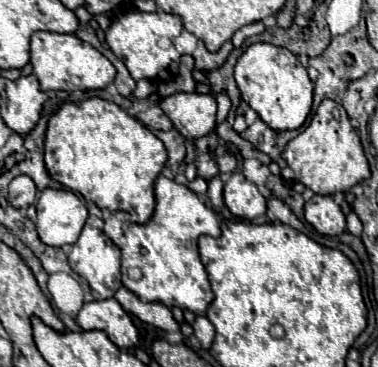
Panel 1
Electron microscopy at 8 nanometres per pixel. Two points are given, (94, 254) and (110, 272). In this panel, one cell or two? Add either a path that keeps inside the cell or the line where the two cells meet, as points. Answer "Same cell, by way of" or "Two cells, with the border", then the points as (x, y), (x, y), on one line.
Same cell, by way of (101, 264)

